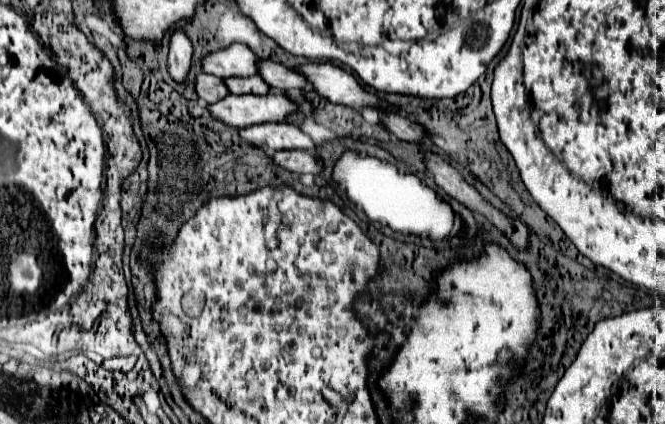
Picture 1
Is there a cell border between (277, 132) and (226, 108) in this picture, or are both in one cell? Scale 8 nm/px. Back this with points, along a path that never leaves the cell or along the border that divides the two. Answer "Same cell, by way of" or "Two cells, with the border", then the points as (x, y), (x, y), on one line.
Two cells, with the border (240, 130), (247, 127), (251, 127), (251, 125), (258, 125), (270, 122), (282, 123), (283, 121), (287, 121)

